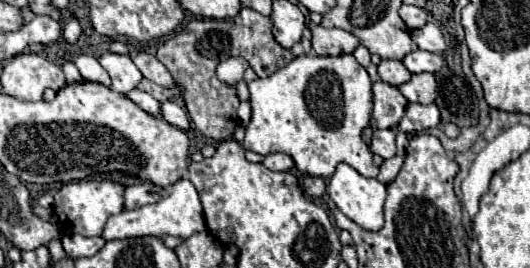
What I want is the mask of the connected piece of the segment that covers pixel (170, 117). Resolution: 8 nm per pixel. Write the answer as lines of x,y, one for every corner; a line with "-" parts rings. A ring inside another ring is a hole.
165,101
161,103
161,115
167,123
179,127
179,129
189,129
189,119
187,119
187,113
179,107
179,103
175,101

